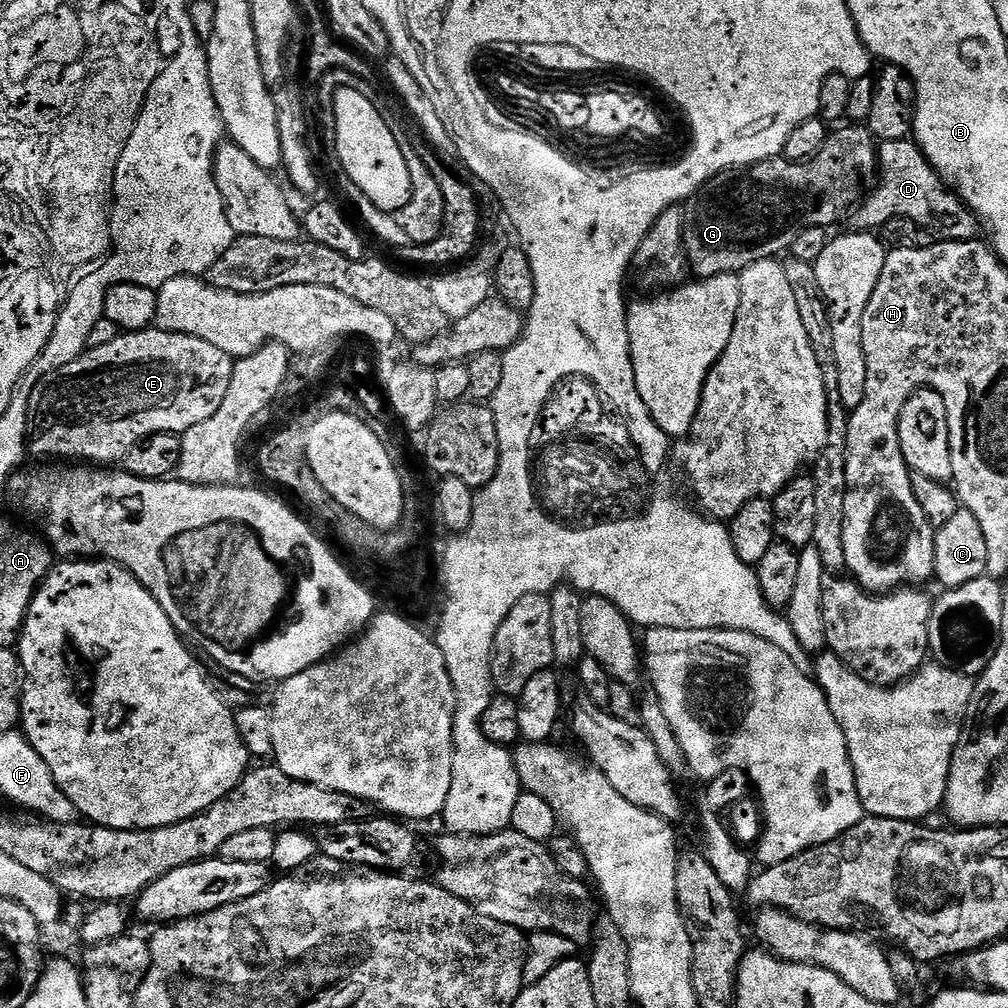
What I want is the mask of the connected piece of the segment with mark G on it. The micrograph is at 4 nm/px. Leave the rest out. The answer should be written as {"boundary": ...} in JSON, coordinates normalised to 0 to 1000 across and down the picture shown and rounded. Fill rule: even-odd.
{"boundary":[[[840,125],[824,132],[821,140],[815,145],[815,149],[807,159],[783,159],[781,157],[771,157],[769,159],[757,159],[754,163],[743,163],[741,167],[731,167],[725,173],[717,177],[707,178],[698,184],[686,198],[682,199],[678,207],[679,212],[679,252],[683,256],[683,264],[688,275],[703,278],[706,274],[724,274],[733,272],[738,267],[743,266],[748,260],[753,258],[764,258],[773,255],[773,250],[781,251],[785,247],[788,236],[796,232],[798,226],[820,226],[824,227],[825,222],[829,222],[837,213],[844,211],[846,207],[854,201],[855,191],[862,186],[861,178],[868,176],[871,171],[871,140],[860,126]]]}

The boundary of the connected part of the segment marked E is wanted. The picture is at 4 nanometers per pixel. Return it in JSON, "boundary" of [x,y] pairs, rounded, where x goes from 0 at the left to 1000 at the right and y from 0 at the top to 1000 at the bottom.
{"boundary":[[[154,323],[141,329],[115,331],[108,341],[88,344],[64,365],[56,366],[31,390],[27,447],[36,452],[61,452],[63,458],[118,461],[124,448],[146,433],[162,429],[182,431],[188,423],[204,419],[220,403],[228,387],[231,364],[231,354],[188,331],[160,329]]]}

